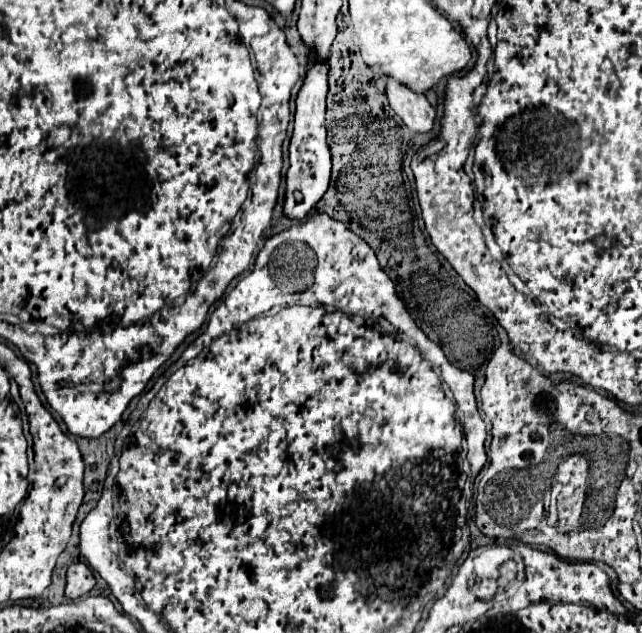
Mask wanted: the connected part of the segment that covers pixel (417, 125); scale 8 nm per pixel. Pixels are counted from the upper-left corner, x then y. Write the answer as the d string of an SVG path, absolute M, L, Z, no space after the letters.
M386 77L386 95L392 111L404 121L404 125L410 131L426 133L432 129L436 111L432 109L432 105L424 95L418 95L416 91L410 91L410 87L388 77Z

